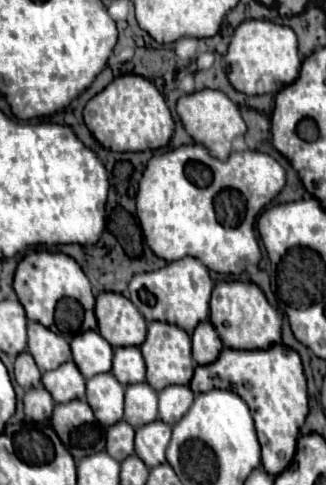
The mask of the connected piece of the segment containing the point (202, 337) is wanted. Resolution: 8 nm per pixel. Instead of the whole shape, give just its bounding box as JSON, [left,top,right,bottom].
[192,321,222,365]

